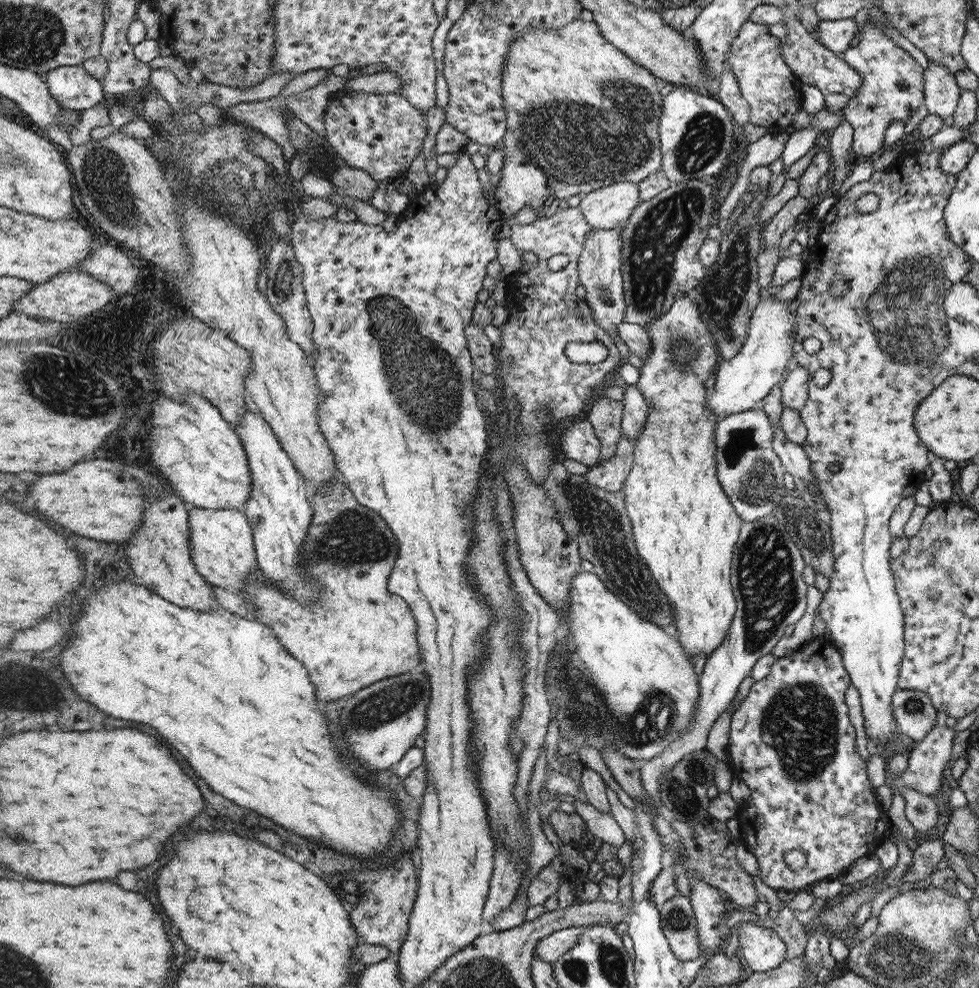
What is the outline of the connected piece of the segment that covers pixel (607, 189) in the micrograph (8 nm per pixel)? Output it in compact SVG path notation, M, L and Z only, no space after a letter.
M619 182L586 193L578 207L590 228L611 229L629 220L640 203L638 183Z

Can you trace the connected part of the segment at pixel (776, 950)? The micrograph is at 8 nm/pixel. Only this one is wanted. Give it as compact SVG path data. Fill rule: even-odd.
M740 922L738 942L742 958L751 972L766 972L778 968L786 958L786 944L776 932L752 922Z

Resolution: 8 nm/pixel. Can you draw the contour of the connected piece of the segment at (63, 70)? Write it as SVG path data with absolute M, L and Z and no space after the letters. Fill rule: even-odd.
M82 65L60 66L43 76L60 108L82 112L96 107L103 100L101 81Z

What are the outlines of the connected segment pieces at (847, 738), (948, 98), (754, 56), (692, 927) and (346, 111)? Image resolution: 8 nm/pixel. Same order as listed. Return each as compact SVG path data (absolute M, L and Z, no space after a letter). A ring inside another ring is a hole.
M812 638L800 647L796 652L785 657L779 657L772 665L770 673L762 680L755 681L751 686L748 696L741 701L739 708L731 715L731 725L729 730L729 756L730 768L733 770L734 778L742 779L746 786L750 787L750 803L745 810L737 817L740 822L741 838L740 842L746 845L749 852L756 858L758 862L758 876L763 880L766 886L778 889L804 889L808 885L833 880L845 874L846 868L858 860L860 856L868 855L870 850L876 850L880 846L880 842L884 838L888 839L890 834L890 820L886 816L886 812L878 806L876 798L874 798L874 790L872 784L868 780L868 772L866 772L866 760L860 758L860 754L856 754L856 730L848 720L848 706L844 702L844 690L848 688L851 682L849 674L846 672L845 666L839 650L835 645L830 644L828 640L816 640ZM788 850L798 850L806 856L806 865L802 871L794 871L786 865L784 856Z
M929 60L928 67L923 69L923 82L925 105L929 115L940 116L943 119L953 116L961 97L961 88L955 74L942 63Z
M748 23L739 31L728 54L729 69L736 77L741 95L750 108L751 122L765 126L771 132L790 129L793 115L799 112L800 97L796 97L797 79L781 50L781 40L769 33L767 25Z
M678 894L660 908L661 926L671 949L683 961L701 956L696 919L689 897Z
M356 91L334 95L325 111L328 142L347 166L365 170L379 182L398 171L408 170L426 138L426 125L420 112L398 94L370 94Z

